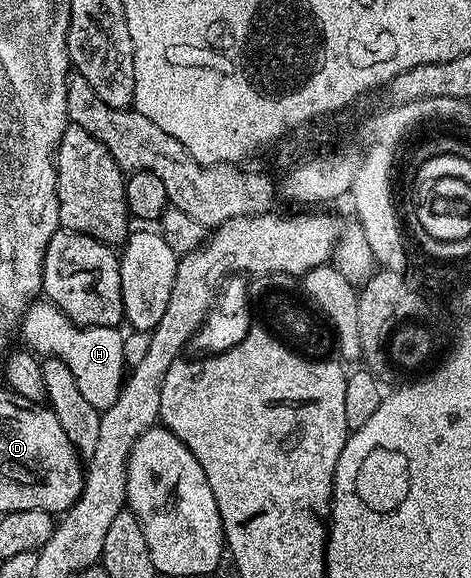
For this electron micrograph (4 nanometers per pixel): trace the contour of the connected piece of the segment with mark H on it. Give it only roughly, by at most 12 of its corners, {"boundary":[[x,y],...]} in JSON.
{"boundary":[[34,300],[24,345],[63,360],[91,408],[115,404],[127,378],[125,334],[76,326]]}

